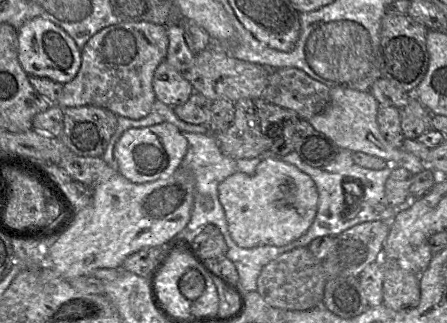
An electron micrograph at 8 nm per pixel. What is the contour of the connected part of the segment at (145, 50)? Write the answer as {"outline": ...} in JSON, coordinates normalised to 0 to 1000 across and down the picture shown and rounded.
{"outline":[[[266,68],[210,105],[181,155],[181,204],[163,248],[141,260],[123,325],[136,334],[190,325],[242,337],[298,372],[327,362],[349,310],[340,266],[353,201],[376,149],[371,80],[336,68]]]}

